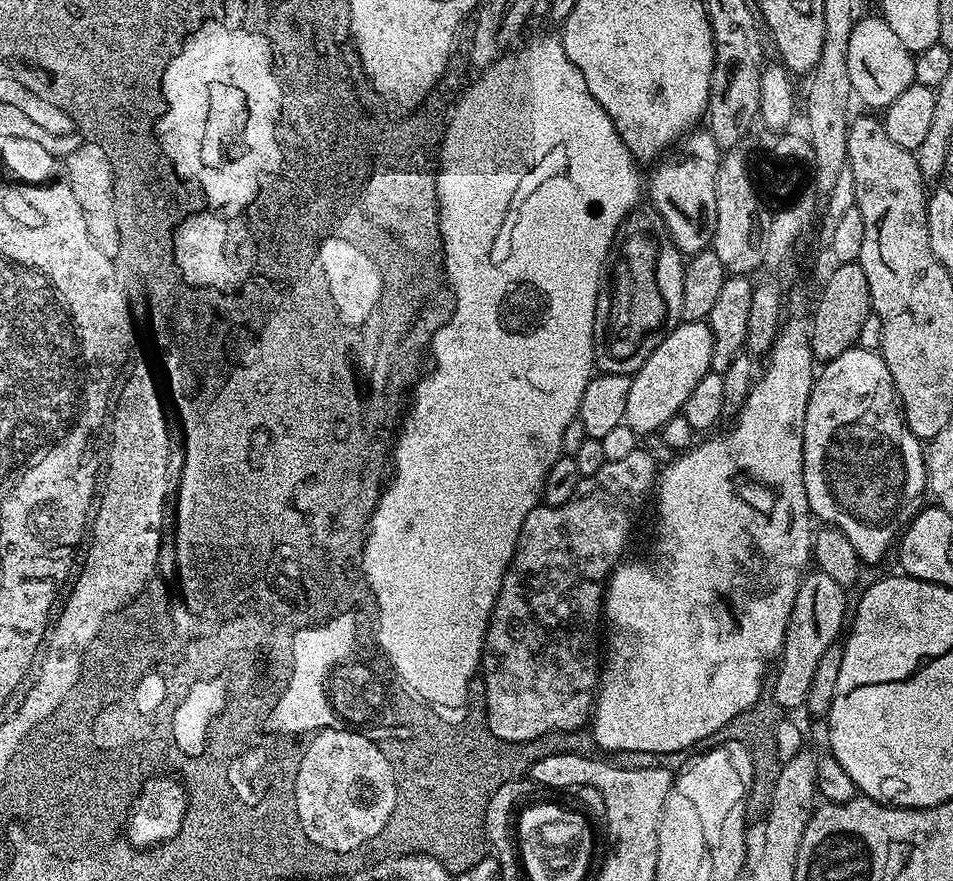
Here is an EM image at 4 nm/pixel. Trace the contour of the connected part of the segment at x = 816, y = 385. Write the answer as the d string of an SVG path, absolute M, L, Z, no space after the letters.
M857 346L846 350L846 354L838 354L838 358L827 361L821 368L824 369L821 372L819 369L818 375L812 381L812 393L810 402L806 406L806 422L804 423L804 485L806 486L808 510L817 521L823 522L827 527L842 530L842 534L846 534L846 538L850 538L850 546L854 546L861 561L880 560L887 554L891 544L893 547L894 541L905 523L904 507L914 503L919 498L920 491L925 491L925 449L922 447L922 441L908 429L896 395L896 387L890 378L890 370L879 352L862 350Z

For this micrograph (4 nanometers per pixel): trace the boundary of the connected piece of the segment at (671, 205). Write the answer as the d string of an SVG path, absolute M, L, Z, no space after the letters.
M693 130L683 137L655 165L652 177L646 180L646 196L649 196L651 207L662 214L662 222L666 222L668 233L681 253L705 251L711 245L716 233L716 179L718 178L718 166L722 155L721 148L715 144L715 140L708 130Z

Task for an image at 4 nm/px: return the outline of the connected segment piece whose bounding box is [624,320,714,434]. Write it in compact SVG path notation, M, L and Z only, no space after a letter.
M684 320L646 358L644 365L632 376L630 398L626 398L624 423L637 434L656 434L670 418L681 415L686 398L694 391L694 386L712 367L714 338L712 330L703 320Z

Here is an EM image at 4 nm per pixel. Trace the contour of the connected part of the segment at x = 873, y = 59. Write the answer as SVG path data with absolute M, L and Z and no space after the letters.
M882 16L861 17L855 21L848 40L847 64L853 95L858 100L860 98L870 110L888 108L891 102L915 83L915 55L906 50Z

